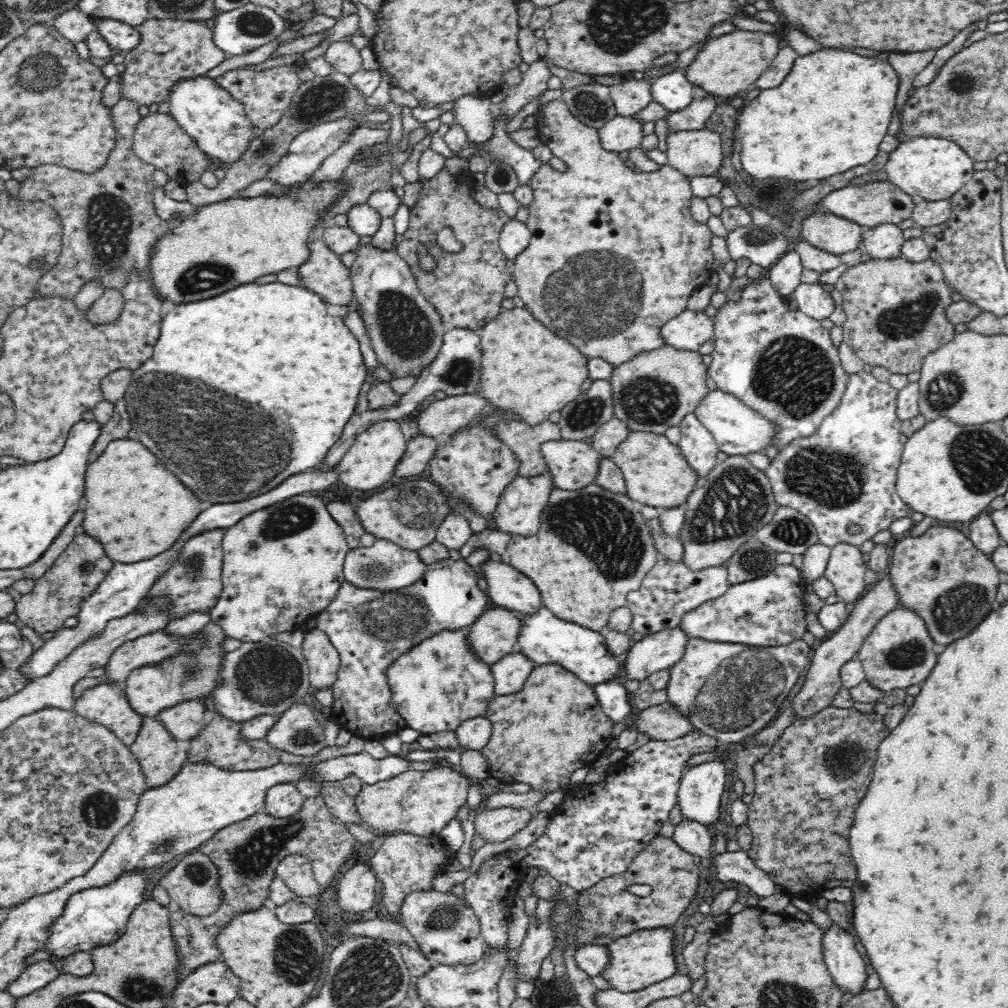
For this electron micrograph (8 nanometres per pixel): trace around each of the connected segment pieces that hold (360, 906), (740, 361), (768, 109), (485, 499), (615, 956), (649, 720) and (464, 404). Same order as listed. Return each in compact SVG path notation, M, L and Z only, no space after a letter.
M363 860L340 876L336 886L336 904L346 912L364 912L372 908L376 900L376 884L376 875Z
M767 275L757 281L750 282L749 285L742 288L742 300L740 300L740 302L736 303L727 300L727 302L717 310L717 313L713 318L715 330L714 342L716 343L716 348L714 348L714 351L711 353L712 362L709 365L708 370L712 380L716 382L718 389L740 399L749 409L756 411L756 413L760 413L762 417L768 419L768 421L772 423L772 427L774 427L774 436L772 436L772 440L770 440L768 446L775 446L778 452L785 446L788 446L793 440L810 436L813 432L816 432L816 429L821 425L824 417L828 416L828 413L831 413L840 404L847 387L849 376L840 363L838 351L834 349L830 338L830 331L824 329L819 320L810 317L810 315L806 315L806 313L802 313L800 310L789 310L786 304L787 299L780 296L780 293L772 287L772 283L770 283L770 279Z
M824 48L822 50L799 56L795 60L792 72L784 78L784 82L776 88L767 88L762 90L761 94L755 99L750 100L750 104L740 109L738 117L738 128L736 128L736 137L740 140L740 160L744 170L756 180L768 180L768 178L788 178L792 182L802 182L802 180L824 180L834 174L846 172L855 166L868 164L876 158L880 151L880 145L883 139L888 135L890 120L896 105L896 96L898 92L899 79L894 68L889 61L876 60L874 57L860 56L850 53L848 50Z
M496 411L480 424L457 432L450 442L437 449L435 457L429 462L430 468L426 475L441 488L451 492L453 498L465 498L487 520L491 528L494 527L492 512L498 506L500 494L517 477L520 461L508 445L490 435L490 429L486 426L494 428L494 424L507 419L512 418Z
M665 927L644 929L633 932L628 936L614 939L611 943L607 944L610 962L600 972L599 976L609 983L610 989L616 989L626 994L645 989L651 984L659 983L676 972L676 964L672 956L674 954L672 942L674 942L674 936Z
M668 701L640 711L635 728L654 741L676 740L694 731L694 725Z
M473 394L449 396L425 404L416 418L418 434L442 440L465 427L486 408L486 399Z

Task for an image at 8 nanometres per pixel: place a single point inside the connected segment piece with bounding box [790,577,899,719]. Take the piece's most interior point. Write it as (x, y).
(823, 681)

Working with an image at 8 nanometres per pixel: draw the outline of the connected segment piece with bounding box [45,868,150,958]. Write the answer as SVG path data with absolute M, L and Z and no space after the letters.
M134 868L120 874L114 882L100 888L87 888L73 894L64 907L64 912L51 926L46 950L52 951L52 957L62 958L78 951L91 951L100 946L116 942L128 924L135 908L144 901L144 891L150 878L149 868Z

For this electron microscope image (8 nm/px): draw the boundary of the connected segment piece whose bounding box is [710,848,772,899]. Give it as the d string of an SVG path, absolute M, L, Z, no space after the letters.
M742 848L735 852L726 850L722 854L712 854L710 861L719 881L734 880L740 885L745 884L758 898L766 899L771 893L770 875L760 870Z

